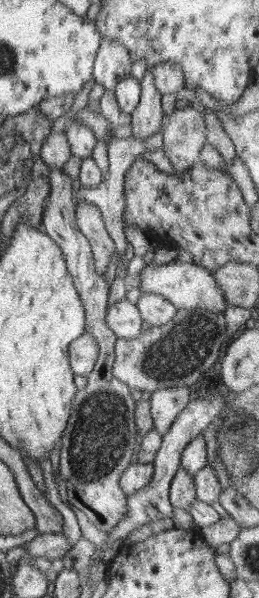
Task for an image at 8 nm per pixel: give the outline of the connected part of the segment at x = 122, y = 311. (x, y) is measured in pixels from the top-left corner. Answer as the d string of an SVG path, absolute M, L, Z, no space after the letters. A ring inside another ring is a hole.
M124 298L106 307L104 322L115 338L124 342L137 337L142 319L136 306Z

